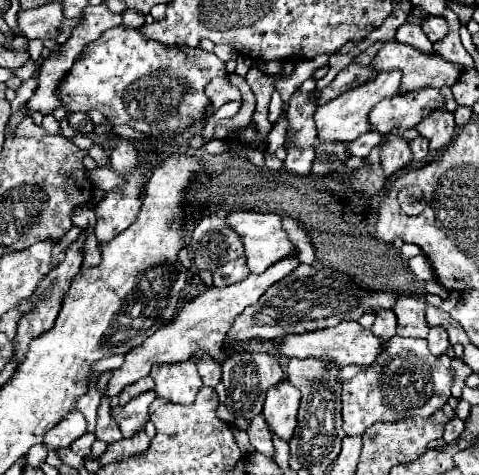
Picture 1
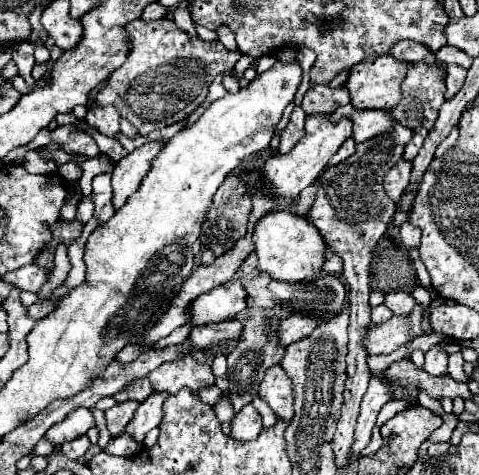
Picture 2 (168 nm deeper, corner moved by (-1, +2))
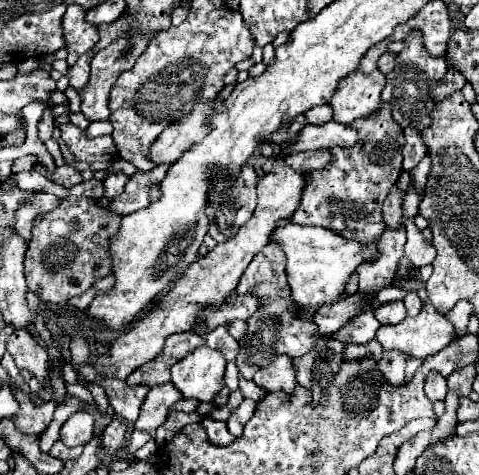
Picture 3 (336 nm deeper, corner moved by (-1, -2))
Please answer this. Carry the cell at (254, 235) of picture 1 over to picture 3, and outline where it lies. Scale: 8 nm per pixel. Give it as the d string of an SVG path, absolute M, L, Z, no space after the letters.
M288 220L286 226L276 228L270 240L278 244L286 254L286 276L292 290L292 300L298 306L322 306L334 302L344 292L344 284L348 276L356 270L356 266L378 254L376 244L362 246L330 230L292 224L292 220Z

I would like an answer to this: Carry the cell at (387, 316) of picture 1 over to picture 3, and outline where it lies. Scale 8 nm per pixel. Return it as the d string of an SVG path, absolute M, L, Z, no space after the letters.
M366 310L360 316L356 316L352 322L348 322L344 328L340 328L338 332L334 332L334 336L338 340L344 340L344 342L364 344L364 342L374 340L378 328L380 328L380 322L376 320L374 312Z

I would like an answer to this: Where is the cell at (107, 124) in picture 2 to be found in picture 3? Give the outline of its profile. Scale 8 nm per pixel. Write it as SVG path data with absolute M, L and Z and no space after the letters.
M128 32L126 38L118 38L116 42L112 42L108 48L104 48L102 52L98 52L92 60L92 72L90 72L90 82L86 84L86 88L80 92L82 98L82 114L86 116L86 120L96 122L96 120L108 120L110 116L110 108L108 108L108 94L112 84L116 82L116 78L124 72L130 70L136 62L136 58L146 50L148 42L152 40L152 36L138 36L134 32Z

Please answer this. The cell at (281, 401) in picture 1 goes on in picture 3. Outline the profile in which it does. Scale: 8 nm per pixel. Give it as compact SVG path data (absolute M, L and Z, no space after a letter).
M278 356L270 366L258 370L254 382L266 392L286 392L286 394L292 394L298 386L288 356Z

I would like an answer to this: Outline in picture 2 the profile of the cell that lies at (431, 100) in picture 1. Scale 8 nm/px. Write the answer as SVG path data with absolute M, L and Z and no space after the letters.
M350 104L336 108L336 112L330 114L330 122L336 124L340 118L348 118L352 122L352 138L354 142L364 142L380 132L388 132L392 128L394 120L388 110L364 110L356 112Z

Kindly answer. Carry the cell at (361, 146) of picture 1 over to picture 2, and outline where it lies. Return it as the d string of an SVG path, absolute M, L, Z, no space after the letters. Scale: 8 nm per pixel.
M348 138L342 146L340 146L340 150L332 156L332 160L330 160L330 164L328 166L334 166L334 164L338 164L338 162L342 162L344 158L348 158L348 156L352 156L354 154L354 150L356 150L356 144L354 144L354 140L352 138Z

